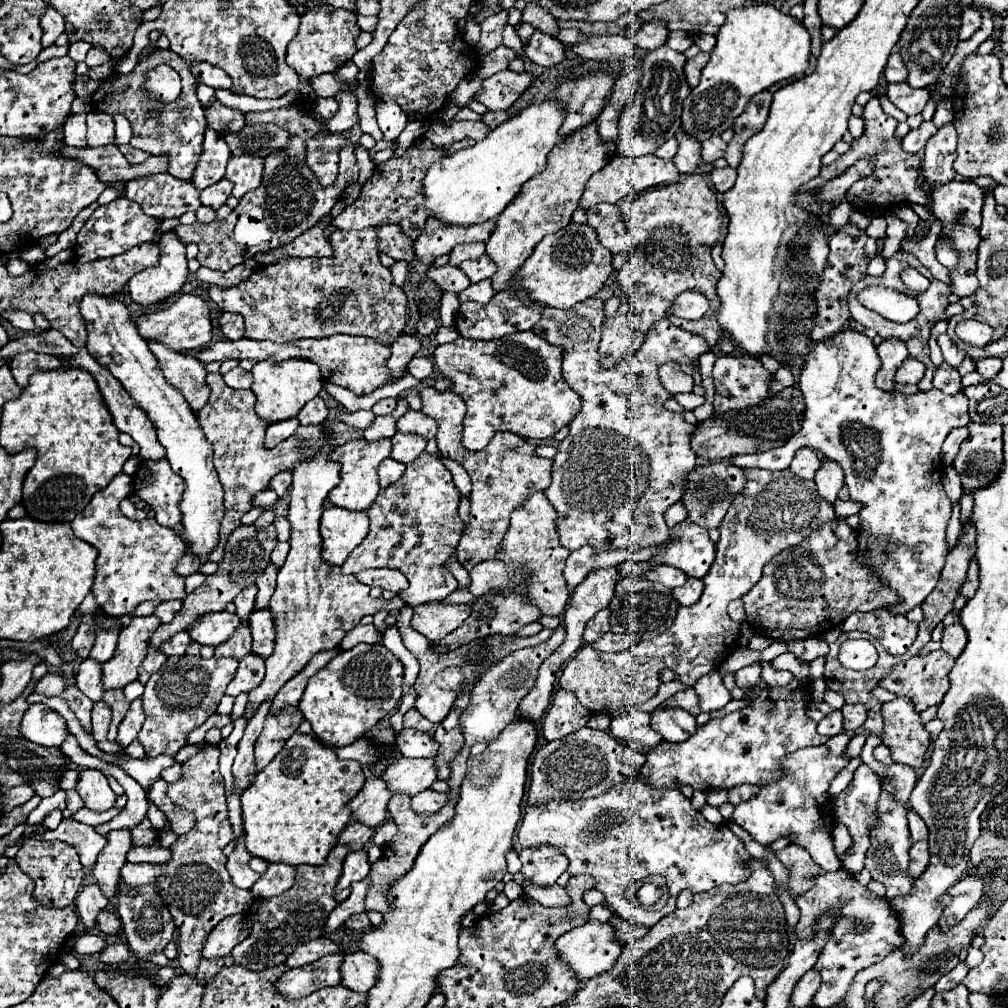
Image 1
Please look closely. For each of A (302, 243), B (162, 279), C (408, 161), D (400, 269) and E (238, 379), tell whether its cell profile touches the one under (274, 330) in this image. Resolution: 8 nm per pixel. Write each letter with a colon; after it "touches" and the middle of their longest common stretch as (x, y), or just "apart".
A: touches (301, 256)
B: apart
C: touches (356, 229)
D: touches (392, 279)
E: apart

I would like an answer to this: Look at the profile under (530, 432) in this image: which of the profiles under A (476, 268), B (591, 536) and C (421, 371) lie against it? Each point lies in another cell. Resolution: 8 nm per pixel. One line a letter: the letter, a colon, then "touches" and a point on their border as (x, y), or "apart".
A: apart
B: touches (561, 371)
C: touches (433, 362)

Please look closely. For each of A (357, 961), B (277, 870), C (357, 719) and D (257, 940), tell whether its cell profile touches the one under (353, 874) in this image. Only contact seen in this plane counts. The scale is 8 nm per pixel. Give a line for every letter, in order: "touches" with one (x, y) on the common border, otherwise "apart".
A: apart
B: apart
C: apart
D: touches (338, 878)

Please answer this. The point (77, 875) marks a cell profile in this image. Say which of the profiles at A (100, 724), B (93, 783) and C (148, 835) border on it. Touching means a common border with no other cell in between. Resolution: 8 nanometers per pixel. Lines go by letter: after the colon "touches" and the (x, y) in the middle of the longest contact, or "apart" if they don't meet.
A: apart
B: apart
C: apart

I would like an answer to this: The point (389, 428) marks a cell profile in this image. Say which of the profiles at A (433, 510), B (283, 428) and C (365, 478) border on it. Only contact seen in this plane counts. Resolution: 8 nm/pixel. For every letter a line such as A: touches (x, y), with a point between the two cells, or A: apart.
A: apart
B: apart
C: touches (377, 439)

